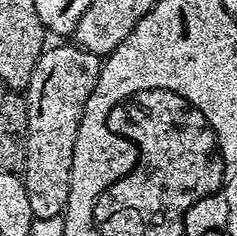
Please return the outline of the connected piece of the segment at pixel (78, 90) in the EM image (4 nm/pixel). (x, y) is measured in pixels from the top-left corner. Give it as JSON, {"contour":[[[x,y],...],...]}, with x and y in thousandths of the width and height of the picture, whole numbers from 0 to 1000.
{"contour":[[[316,182],[241,186],[253,186],[241,203],[190,199],[110,377],[118,597],[93,742],[110,822],[127,822],[127,890],[148,924],[270,911],[295,822],[295,720],[312,686],[329,534],[380,398],[397,398],[430,267],[426,242]]]}

